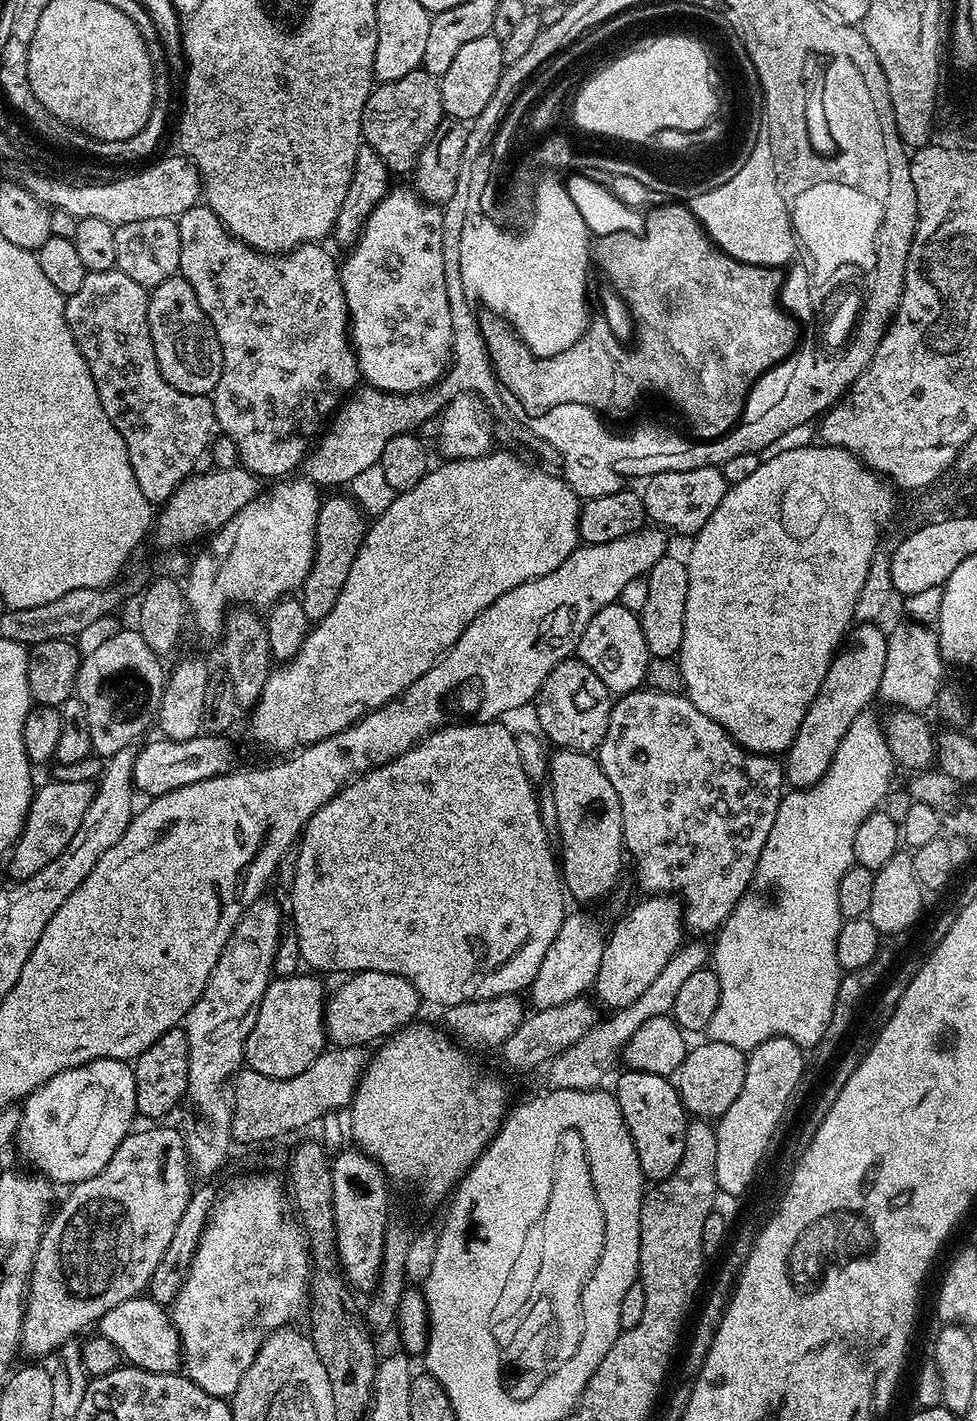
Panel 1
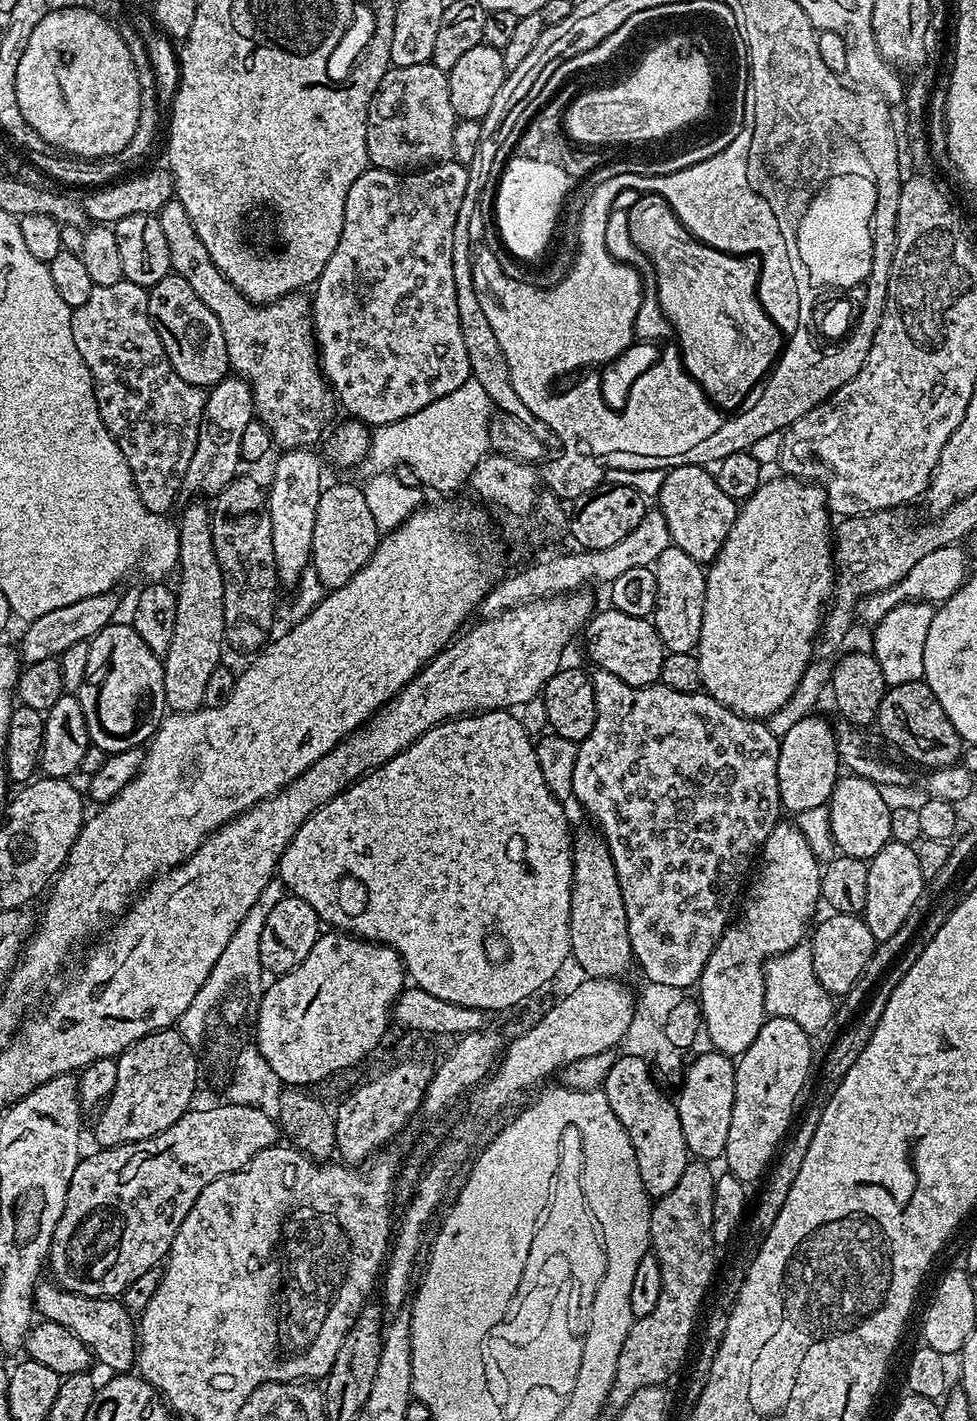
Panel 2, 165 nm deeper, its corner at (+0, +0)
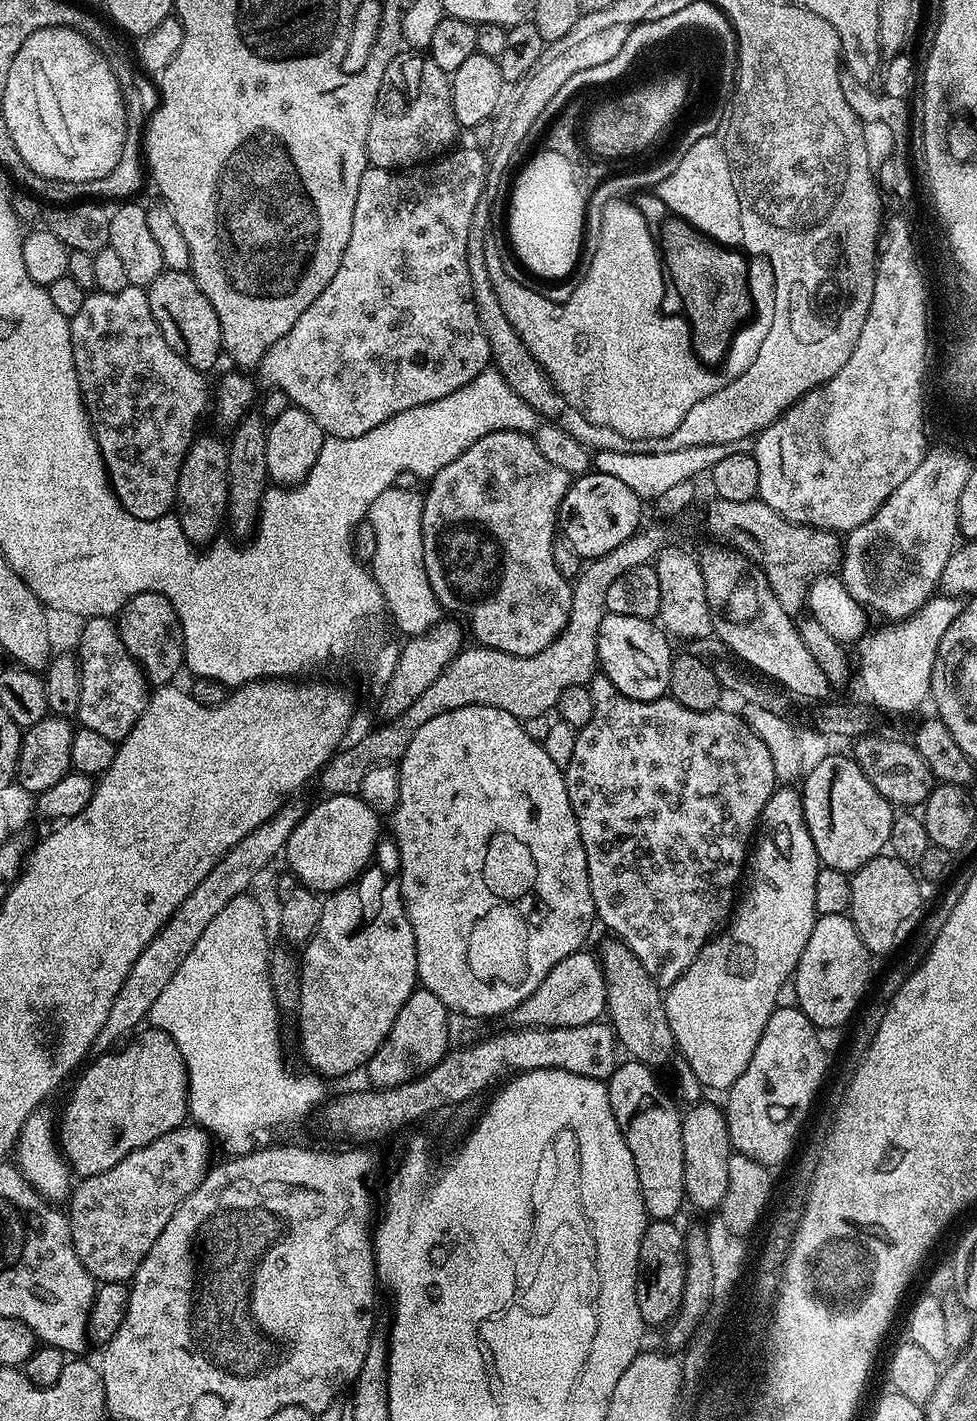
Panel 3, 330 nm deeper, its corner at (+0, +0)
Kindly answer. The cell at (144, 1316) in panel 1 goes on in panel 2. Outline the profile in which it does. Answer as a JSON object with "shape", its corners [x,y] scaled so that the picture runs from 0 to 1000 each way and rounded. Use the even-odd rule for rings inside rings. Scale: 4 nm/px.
{"shape":[[[41,902],[36,907],[36,923],[51,930],[59,930],[82,942],[93,949],[94,954],[102,957],[119,967],[131,967],[136,965],[139,959],[139,947],[141,945],[141,935],[137,931],[136,924],[131,923],[126,917],[119,913],[95,913],[81,912],[62,906],[56,902]]]}

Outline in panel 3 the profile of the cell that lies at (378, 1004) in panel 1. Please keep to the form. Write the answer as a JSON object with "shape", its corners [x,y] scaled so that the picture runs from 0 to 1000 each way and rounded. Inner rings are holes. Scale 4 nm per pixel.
{"shape":[[[595,669],[575,674],[575,677],[555,688],[555,694],[522,713],[522,718],[530,723],[600,722],[611,720],[619,714],[621,708],[620,688],[613,675],[602,669]]]}

